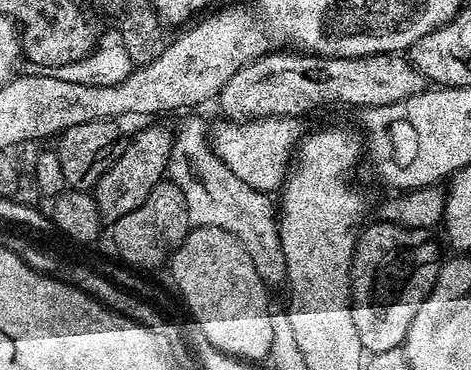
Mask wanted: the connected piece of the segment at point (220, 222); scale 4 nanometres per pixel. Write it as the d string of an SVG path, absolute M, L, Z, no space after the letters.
M198 113L189 114L192 116L186 118L179 131L175 132L174 148L166 166L167 180L176 184L184 194L185 211L193 228L212 227L224 229L225 232L232 234L244 246L248 257L252 258L252 265L255 266L256 275L260 277L263 286L283 286L286 283L287 263L284 261L282 242L279 241L275 202L273 205L267 194L256 191L240 181L222 161L215 157L213 148L208 144L208 123L206 127L205 121L194 114Z

